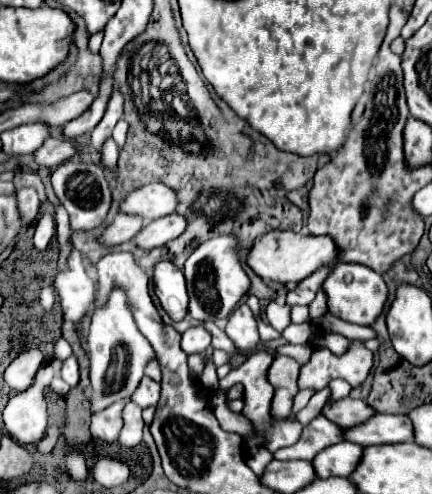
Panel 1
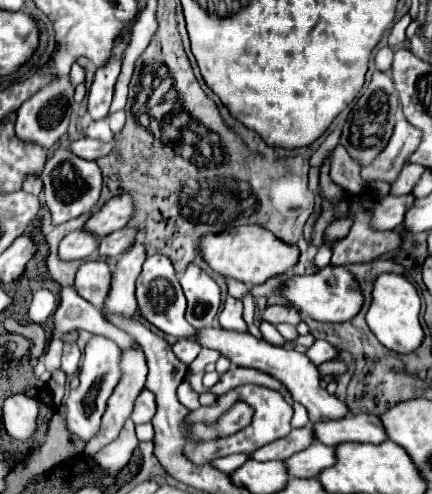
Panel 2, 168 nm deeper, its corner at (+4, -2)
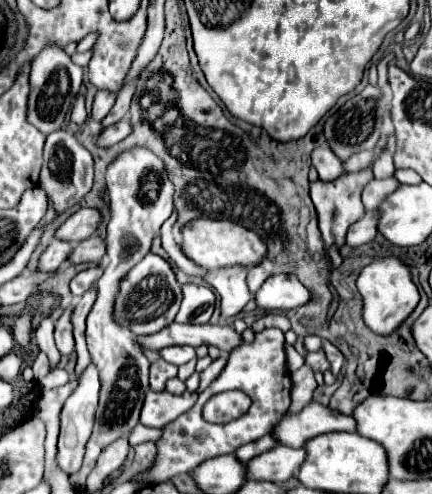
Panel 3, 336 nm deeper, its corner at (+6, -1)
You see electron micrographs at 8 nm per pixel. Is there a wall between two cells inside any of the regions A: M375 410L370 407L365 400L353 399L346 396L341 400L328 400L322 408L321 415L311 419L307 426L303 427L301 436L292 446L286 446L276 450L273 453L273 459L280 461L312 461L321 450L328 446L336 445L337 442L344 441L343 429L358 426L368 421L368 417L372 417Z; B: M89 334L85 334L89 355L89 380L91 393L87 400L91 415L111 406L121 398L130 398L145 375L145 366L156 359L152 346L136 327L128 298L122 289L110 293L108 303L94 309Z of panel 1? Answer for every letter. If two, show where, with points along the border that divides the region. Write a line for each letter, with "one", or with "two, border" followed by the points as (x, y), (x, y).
A: two, border (321, 415), (333, 421), (342, 429)
B: one

